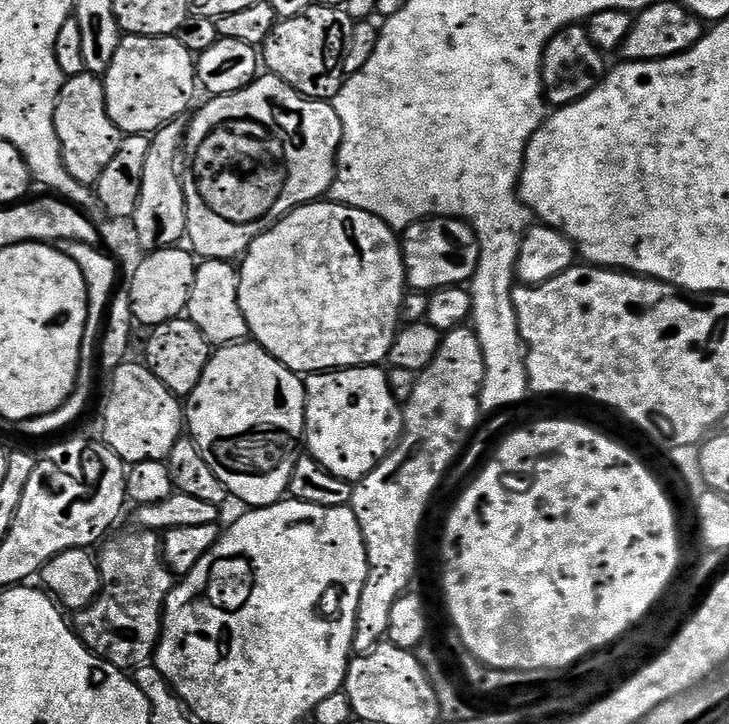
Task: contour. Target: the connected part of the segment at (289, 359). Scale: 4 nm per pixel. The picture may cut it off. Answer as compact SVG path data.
M317 202L303 204L276 223L273 228L262 232L249 246L238 264L240 285L238 286L238 302L242 314L248 323L251 339L261 344L263 348L278 362L282 362L291 372L311 374L314 372L331 372L338 368L370 368L380 366L387 361L390 346L394 342L398 329L401 327L400 307L406 295L404 279L404 250L397 229L382 222L380 216L370 214L366 210L351 208L348 204L335 202Z

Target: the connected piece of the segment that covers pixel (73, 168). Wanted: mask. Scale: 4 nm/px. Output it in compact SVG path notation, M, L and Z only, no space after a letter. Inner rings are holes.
M85 70L82 74L65 79L56 99L54 130L58 134L62 158L66 170L70 170L70 178L89 186L95 185L96 180L102 178L102 170L106 170L114 154L118 154L122 139L120 128L108 113L106 90L101 77Z

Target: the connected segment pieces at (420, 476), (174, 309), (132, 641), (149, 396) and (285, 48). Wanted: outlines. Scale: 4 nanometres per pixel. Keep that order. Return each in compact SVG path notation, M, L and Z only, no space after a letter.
M465 326L443 333L434 362L417 375L414 390L403 405L404 435L399 444L352 489L350 507L358 518L368 555L368 577L356 611L353 653L370 652L380 645L388 634L394 602L411 589L408 587L416 576L420 523L444 471L455 462L464 439L482 419L480 387L483 385L484 359L475 331Z
M184 246L158 248L143 258L145 260L133 270L132 277L126 281L126 287L133 321L137 325L145 324L145 329L151 330L162 322L178 320L185 315L198 260Z
M152 530L135 531L124 532L121 536L109 535L99 545L100 593L91 606L75 613L74 616L74 631L82 643L95 656L109 660L114 666L125 670L135 670L153 659L156 644L160 641L160 629L164 623L164 603L174 587L174 573L164 563L161 537Z
M125 362L111 373L108 397L104 400L102 439L125 465L151 460L167 461L174 442L186 428L181 401L143 363Z
M313 6L302 14L289 20L280 20L270 30L262 45L262 64L271 75L282 78L298 94L311 100L327 100L331 102L338 94L338 90L345 82L345 74L340 69L344 61L344 45L346 43L346 29L350 21L343 8L322 8Z

